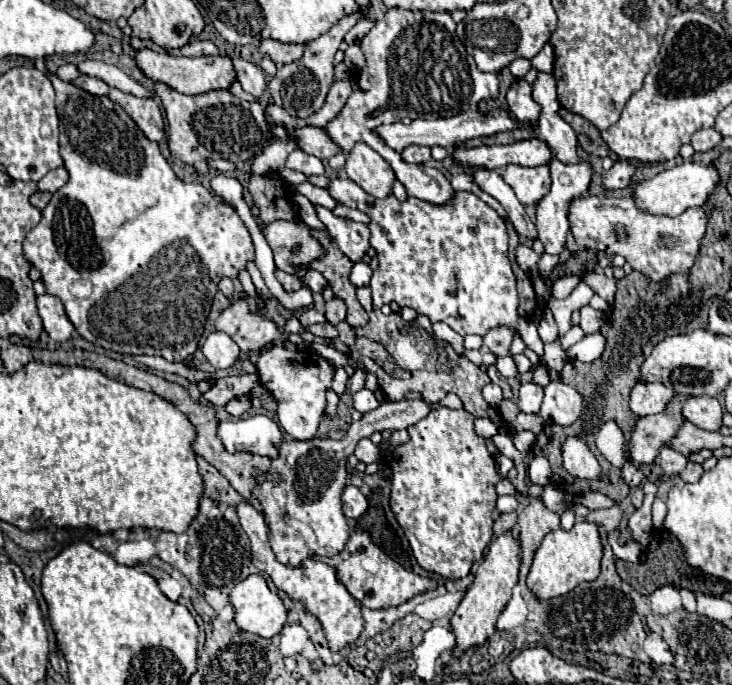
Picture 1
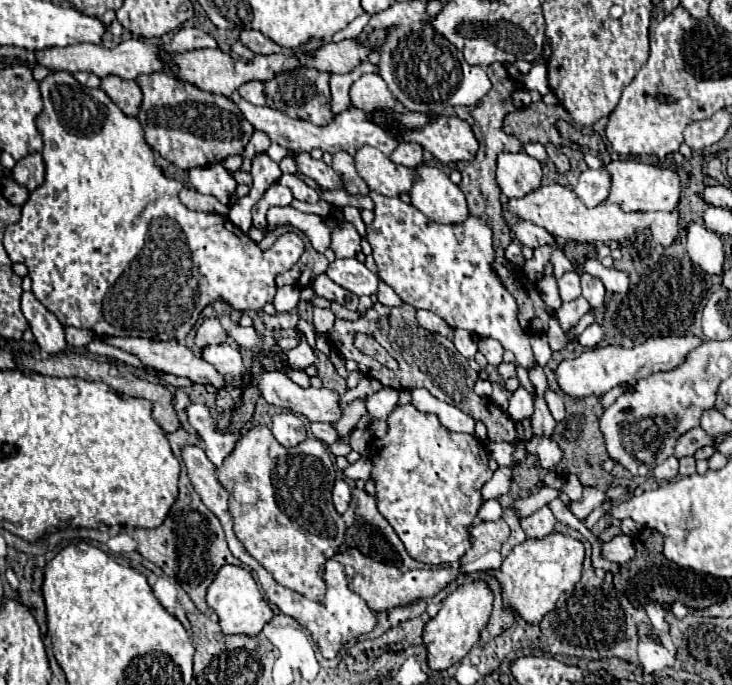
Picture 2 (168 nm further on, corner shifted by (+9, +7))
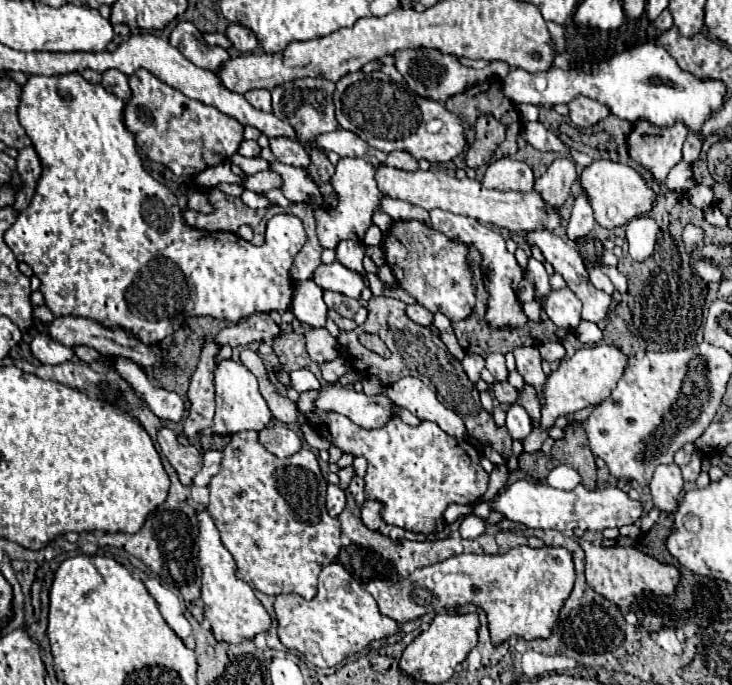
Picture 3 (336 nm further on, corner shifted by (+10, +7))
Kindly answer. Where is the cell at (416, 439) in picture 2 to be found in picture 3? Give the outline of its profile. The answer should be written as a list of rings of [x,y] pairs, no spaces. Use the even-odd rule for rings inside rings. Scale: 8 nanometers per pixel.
[[[316,389],[300,393],[296,401],[298,411],[306,415],[310,427],[320,431],[320,435],[336,445],[342,453],[364,457],[368,461],[368,471],[364,475],[364,495],[366,499],[374,499],[382,505],[380,517],[388,525],[424,535],[442,531],[442,513],[450,503],[468,505],[486,493],[488,473],[478,465],[480,455],[472,447],[472,453],[476,455],[476,463],[472,463],[466,453],[466,443],[446,435],[436,423],[422,421],[418,427],[410,427],[400,419],[392,419],[384,427],[368,431],[356,423],[350,423],[346,415],[318,411],[318,407],[314,407],[316,397]]]

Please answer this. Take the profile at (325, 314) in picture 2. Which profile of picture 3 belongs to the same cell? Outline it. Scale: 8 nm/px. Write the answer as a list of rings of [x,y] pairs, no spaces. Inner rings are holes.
[[[308,329],[306,331],[306,349],[308,349],[310,359],[316,361],[318,365],[322,365],[326,361],[334,361],[340,355],[336,339],[326,329]]]

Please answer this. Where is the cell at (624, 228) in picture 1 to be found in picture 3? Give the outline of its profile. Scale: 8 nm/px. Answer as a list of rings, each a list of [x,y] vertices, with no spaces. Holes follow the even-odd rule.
[[[378,165],[376,167],[376,181],[378,187],[390,195],[392,199],[402,199],[408,203],[414,203],[422,209],[444,209],[458,215],[466,215],[472,219],[478,219],[480,223],[492,223],[496,227],[504,227],[508,231],[536,231],[536,229],[556,229],[560,225],[560,215],[556,209],[544,209],[542,197],[532,193],[518,193],[518,191],[494,191],[482,187],[476,179],[456,179],[450,177],[446,171],[416,171],[408,173],[402,169]]]

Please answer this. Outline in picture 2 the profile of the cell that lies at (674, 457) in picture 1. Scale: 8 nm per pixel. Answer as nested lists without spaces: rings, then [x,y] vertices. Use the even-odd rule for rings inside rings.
[[[669,457],[669,459],[665,459],[659,467],[655,467],[655,471],[653,471],[653,477],[657,479],[657,481],[671,481],[671,479],[675,479],[677,477],[677,467],[679,467],[679,463],[677,463],[677,457]]]

